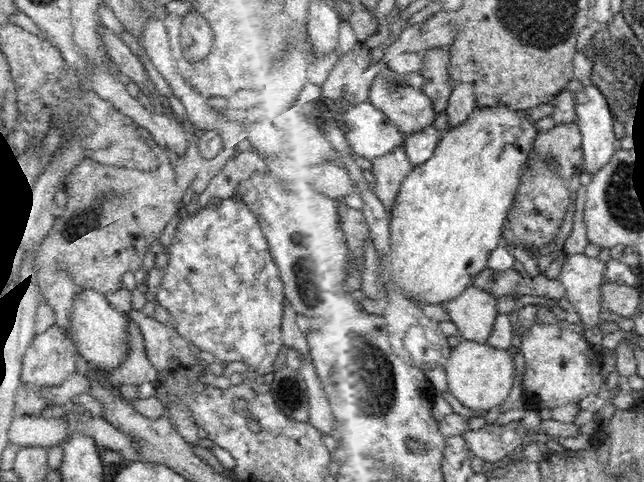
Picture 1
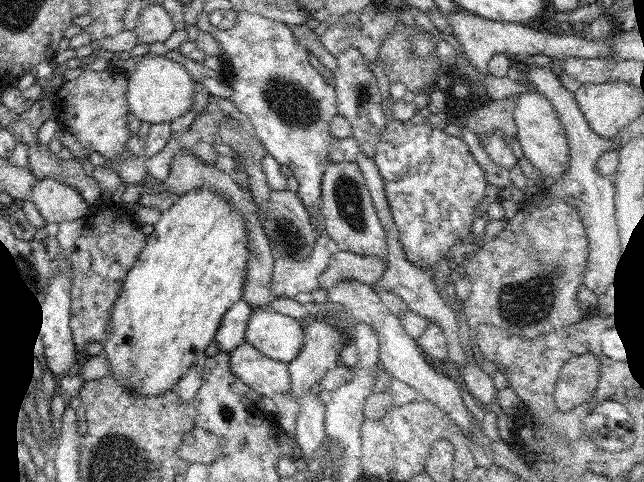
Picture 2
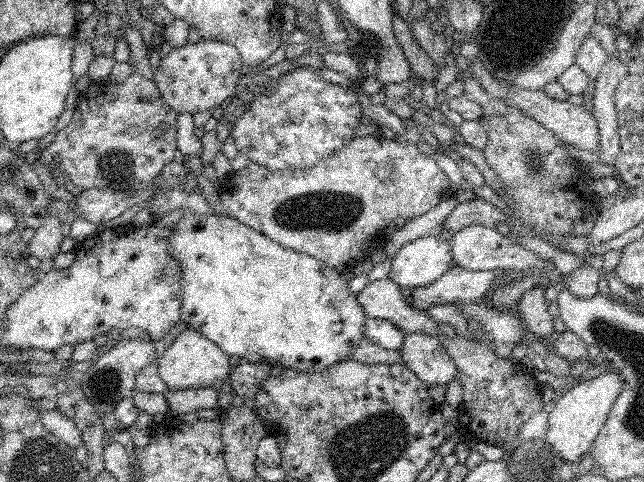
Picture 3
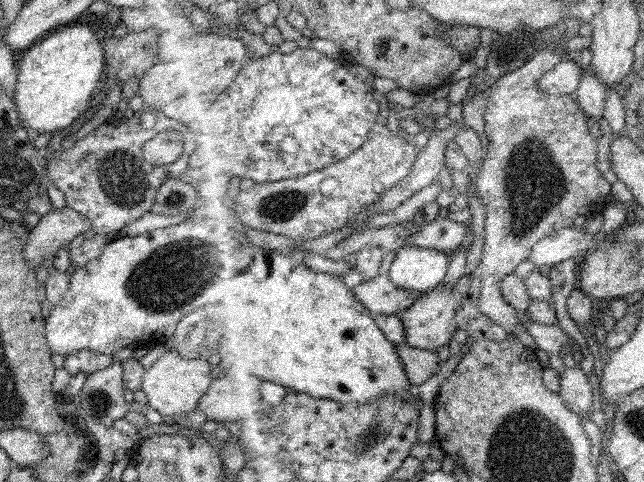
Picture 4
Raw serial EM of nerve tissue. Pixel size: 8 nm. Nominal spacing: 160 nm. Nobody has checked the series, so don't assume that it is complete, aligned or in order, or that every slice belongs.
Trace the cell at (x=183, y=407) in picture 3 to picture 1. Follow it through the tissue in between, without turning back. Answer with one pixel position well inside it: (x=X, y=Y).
(x=473, y=312)

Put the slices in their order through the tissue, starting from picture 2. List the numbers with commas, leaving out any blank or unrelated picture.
2, 1, 4, 3

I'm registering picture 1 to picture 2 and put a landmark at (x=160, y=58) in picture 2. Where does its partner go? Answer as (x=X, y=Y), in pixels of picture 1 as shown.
(x=489, y=412)

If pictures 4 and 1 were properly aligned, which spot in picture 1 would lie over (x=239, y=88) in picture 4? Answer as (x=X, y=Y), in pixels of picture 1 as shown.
(x=193, y=330)

